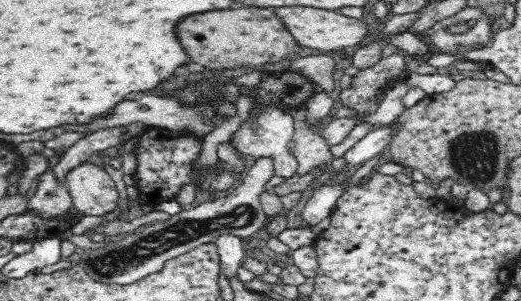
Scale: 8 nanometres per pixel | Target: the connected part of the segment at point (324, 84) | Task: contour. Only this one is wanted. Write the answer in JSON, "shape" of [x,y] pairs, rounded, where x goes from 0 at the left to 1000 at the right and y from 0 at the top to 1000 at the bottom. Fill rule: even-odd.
{"shape":[[[599,179],[593,186],[578,189],[560,206],[553,226],[557,236],[578,239],[591,252],[607,282],[612,282],[618,306],[630,309],[633,319],[645,306],[645,213],[633,183],[626,179]]]}

